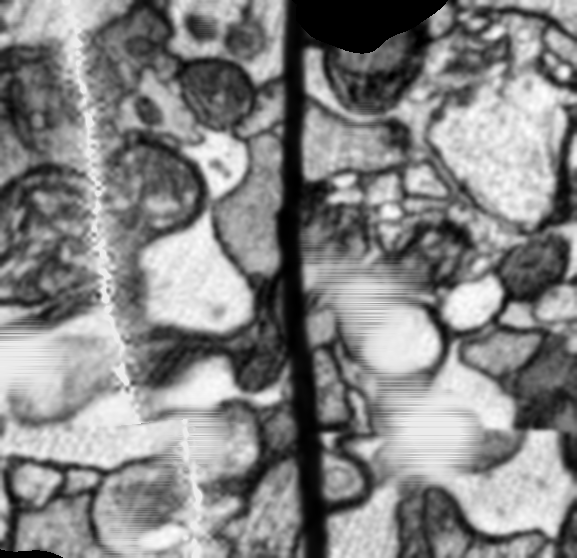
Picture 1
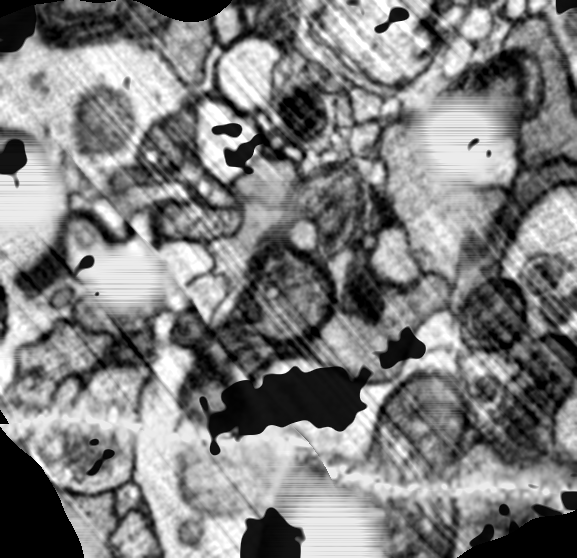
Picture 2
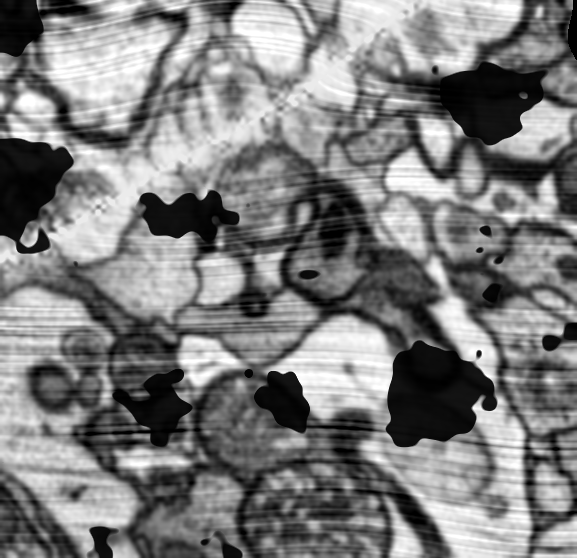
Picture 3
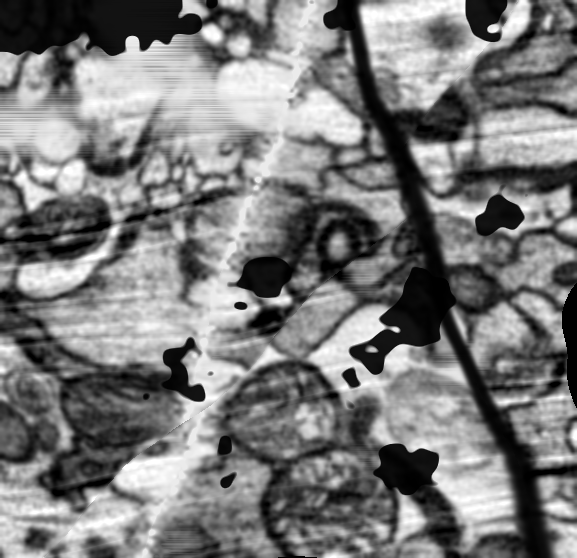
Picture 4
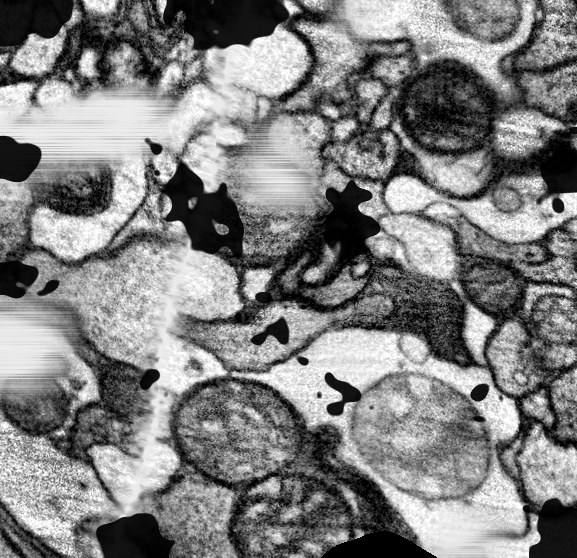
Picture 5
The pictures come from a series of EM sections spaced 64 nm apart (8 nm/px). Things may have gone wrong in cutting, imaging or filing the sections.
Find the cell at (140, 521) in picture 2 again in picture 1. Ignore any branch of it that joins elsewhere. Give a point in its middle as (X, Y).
(35, 483)

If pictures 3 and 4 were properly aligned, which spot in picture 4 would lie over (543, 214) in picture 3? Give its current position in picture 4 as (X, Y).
(550, 225)

